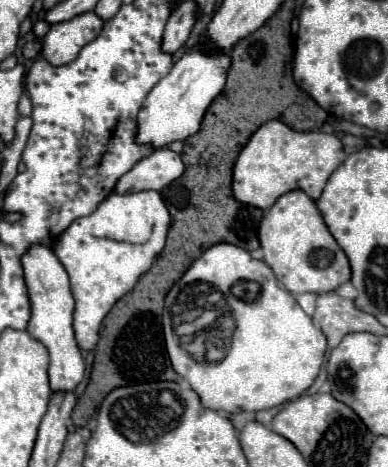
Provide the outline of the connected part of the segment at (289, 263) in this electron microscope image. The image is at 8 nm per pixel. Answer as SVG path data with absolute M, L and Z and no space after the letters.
M301 189L285 193L265 213L259 225L259 241L265 253L265 263L273 269L275 277L285 285L287 291L301 293L297 295L297 301L307 315L313 315L315 311L315 293L335 291L339 285L351 279L347 255L329 233L315 201Z

